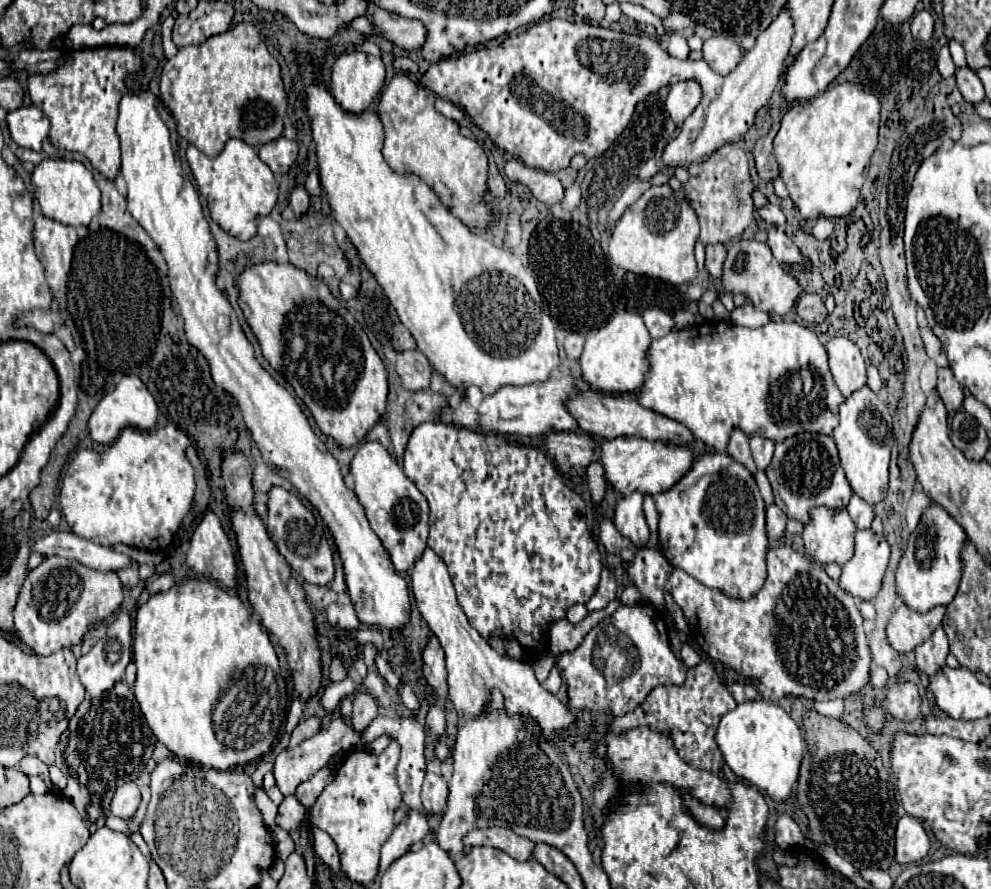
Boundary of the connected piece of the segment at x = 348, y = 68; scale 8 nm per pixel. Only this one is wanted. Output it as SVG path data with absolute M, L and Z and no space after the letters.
M354 50L354 52L342 52L338 56L338 60L332 66L332 76L330 76L330 88L332 88L332 96L334 100L346 110L346 112L364 112L380 94L382 86L384 86L384 62L378 56L370 56L362 50Z

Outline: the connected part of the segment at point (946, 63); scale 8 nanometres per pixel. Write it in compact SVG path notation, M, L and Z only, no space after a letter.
M942 46L942 50L940 50L940 54L938 54L938 70L940 70L940 76L942 78L948 78L948 76L952 76L954 74L954 70L956 70L956 66L952 64L952 58L950 58L950 52L948 52L948 46Z

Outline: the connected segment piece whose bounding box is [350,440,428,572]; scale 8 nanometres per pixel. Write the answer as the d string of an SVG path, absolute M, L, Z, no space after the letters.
M364 442L352 458L350 474L354 476L354 492L366 512L370 528L380 538L398 572L412 570L414 562L426 550L428 538L428 502L422 492L406 478L400 464L386 452L380 442Z

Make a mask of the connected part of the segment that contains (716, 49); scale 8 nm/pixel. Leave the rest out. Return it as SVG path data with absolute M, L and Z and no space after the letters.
M712 36L704 40L702 54L704 54L704 60L710 64L710 68L718 74L732 72L742 58L740 46L728 36Z

